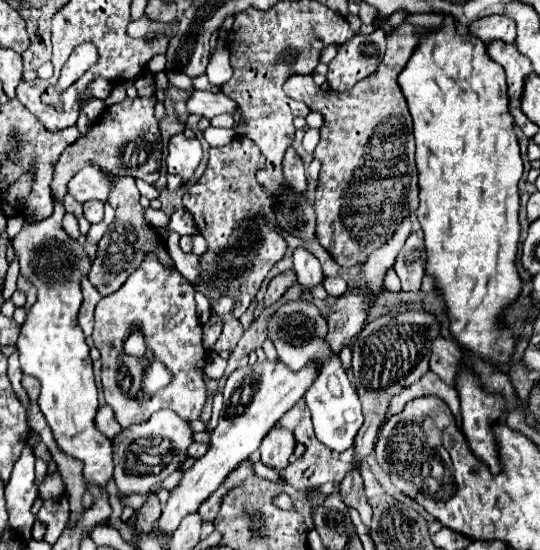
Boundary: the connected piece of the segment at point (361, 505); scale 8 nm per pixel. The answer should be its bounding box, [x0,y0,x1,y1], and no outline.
[340,470,372,526]

